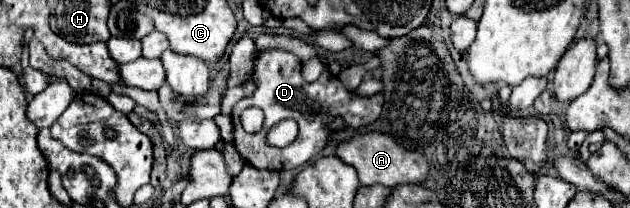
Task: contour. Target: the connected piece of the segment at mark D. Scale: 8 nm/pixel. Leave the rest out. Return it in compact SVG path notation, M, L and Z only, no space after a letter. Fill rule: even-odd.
M262 51L260 57L256 57L256 61L254 61L254 77L258 81L258 89L254 91L252 97L244 97L234 105L232 121L234 121L234 145L236 145L238 153L242 155L242 159L252 163L256 169L274 169L274 171L296 169L326 147L326 143L330 141L328 125L334 121L334 117L342 117L346 127L360 129L364 125L374 123L380 117L382 105L384 105L382 93L376 93L370 97L354 95L328 69L324 69L324 73L318 77L318 81L306 83L302 79L300 59L296 55L284 53L284 51ZM248 105L258 105L266 115L264 127L258 133L246 133L240 125L240 113ZM286 117L292 117L298 123L298 127L300 127L298 137L282 149L266 145L266 131L274 123L278 123L280 119L286 119Z

